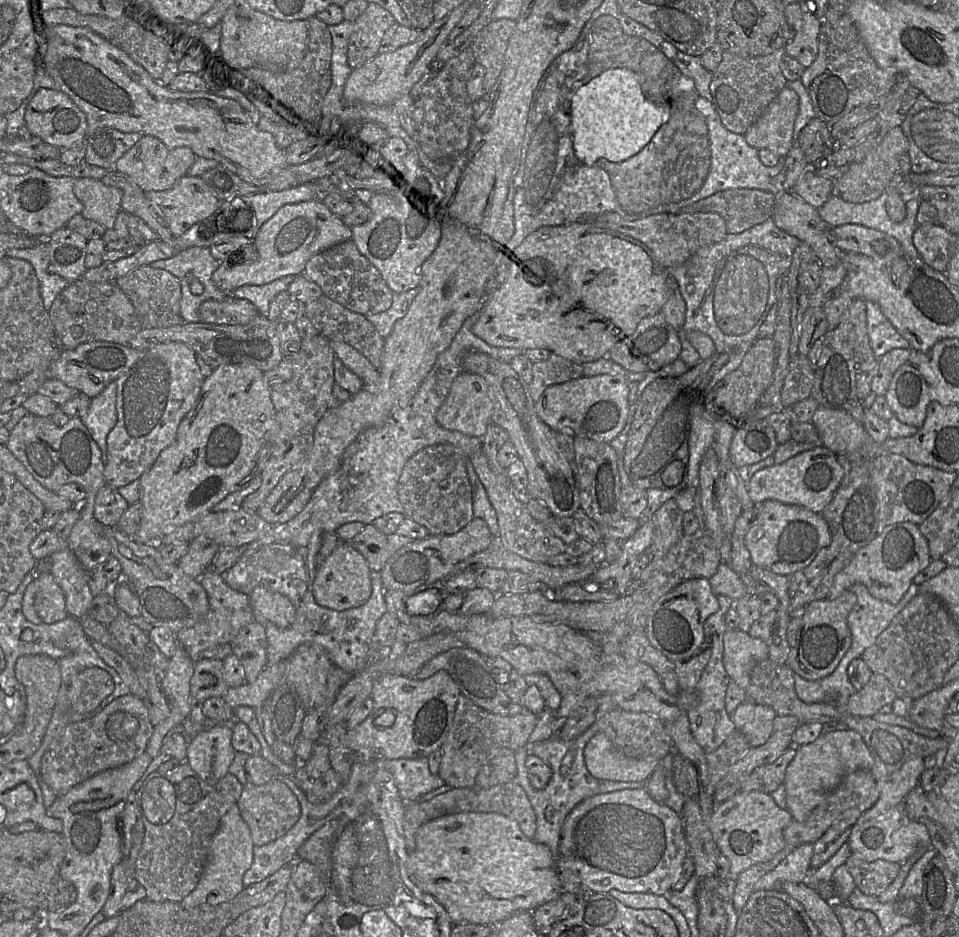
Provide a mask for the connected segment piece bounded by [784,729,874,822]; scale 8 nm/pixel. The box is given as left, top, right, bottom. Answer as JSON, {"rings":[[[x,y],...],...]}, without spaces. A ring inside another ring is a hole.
{"rings":[[[854,730],[820,734],[815,741],[796,747],[796,755],[786,769],[784,786],[787,810],[798,822],[805,821],[825,796],[839,785],[845,775],[859,769],[871,770],[874,764],[863,738]]]}

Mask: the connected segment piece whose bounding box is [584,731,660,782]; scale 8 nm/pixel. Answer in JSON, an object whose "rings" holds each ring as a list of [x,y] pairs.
{"rings":[[[598,731],[584,748],[588,771],[595,778],[612,781],[646,781],[660,760],[654,757],[631,758],[620,752],[610,738]]]}

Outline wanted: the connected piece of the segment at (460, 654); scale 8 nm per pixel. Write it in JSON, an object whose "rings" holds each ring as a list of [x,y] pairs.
{"rings":[[[456,647],[442,652],[427,663],[414,675],[418,679],[426,679],[440,670],[447,671],[460,689],[478,706],[501,716],[510,716],[521,713],[526,709],[522,703],[512,700],[503,689],[492,667],[487,663],[486,657],[480,652],[468,647]]]}

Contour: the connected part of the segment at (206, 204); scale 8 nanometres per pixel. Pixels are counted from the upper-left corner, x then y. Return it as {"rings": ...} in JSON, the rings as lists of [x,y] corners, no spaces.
{"rings":[[[200,176],[181,177],[170,189],[145,192],[148,200],[157,208],[174,237],[185,233],[194,224],[201,222],[216,212],[221,201]]]}

